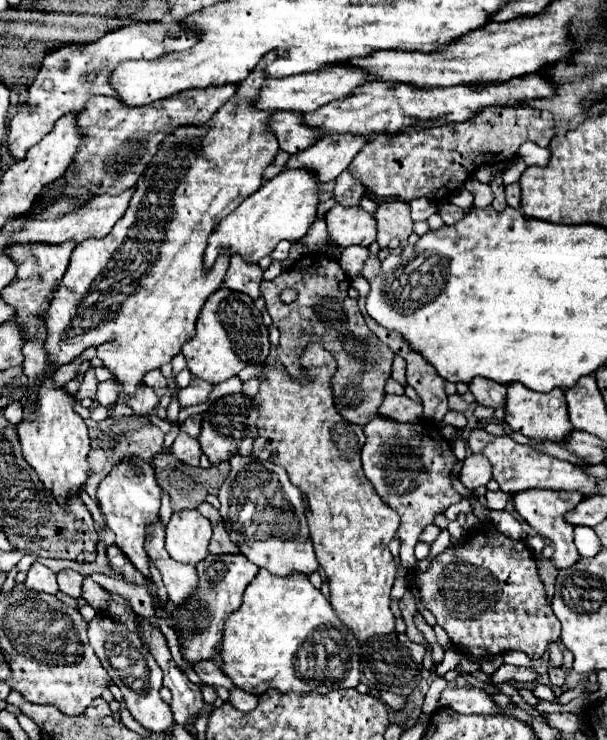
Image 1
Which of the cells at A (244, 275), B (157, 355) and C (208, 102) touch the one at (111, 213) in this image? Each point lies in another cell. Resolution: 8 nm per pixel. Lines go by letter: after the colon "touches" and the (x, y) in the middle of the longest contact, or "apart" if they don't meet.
A: apart
B: touches (115, 222)
C: touches (106, 194)

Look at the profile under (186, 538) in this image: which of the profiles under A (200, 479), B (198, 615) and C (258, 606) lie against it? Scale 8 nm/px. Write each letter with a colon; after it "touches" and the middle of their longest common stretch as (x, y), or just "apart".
A: touches (185, 509)
B: touches (202, 559)
C: apart

